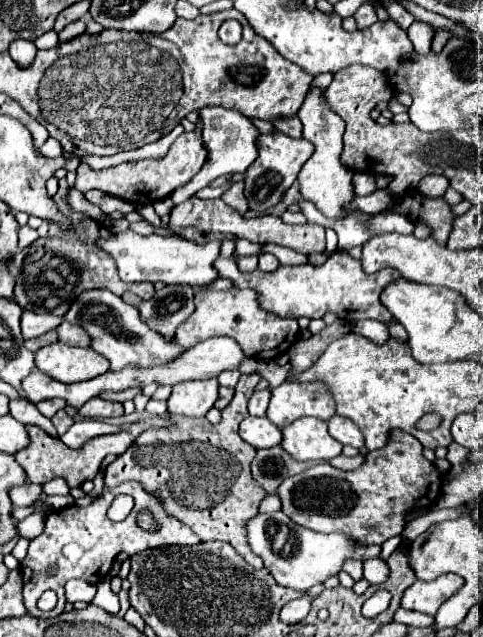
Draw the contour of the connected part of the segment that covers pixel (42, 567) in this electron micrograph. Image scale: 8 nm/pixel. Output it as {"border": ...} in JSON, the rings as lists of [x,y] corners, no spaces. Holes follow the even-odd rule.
{"border":[[[124,483],[114,489],[104,487],[104,493],[96,497],[88,507],[72,505],[72,507],[58,509],[46,517],[44,531],[36,539],[30,541],[28,555],[24,557],[20,565],[22,581],[24,581],[24,605],[32,617],[40,617],[40,619],[58,617],[66,607],[66,595],[64,595],[66,581],[84,579],[94,585],[100,583],[110,571],[110,565],[118,553],[126,551],[132,557],[132,555],[142,553],[144,549],[154,549],[154,547],[164,547],[164,545],[196,545],[196,543],[200,543],[200,539],[196,539],[196,535],[188,527],[184,527],[180,521],[168,517],[164,513],[164,507],[160,507],[160,503],[156,501],[156,497],[142,491],[140,483]],[[118,495],[130,495],[134,499],[134,509],[120,523],[110,521],[106,515],[110,503]],[[142,511],[150,511],[150,515],[156,519],[156,525],[158,525],[156,531],[146,531],[138,525],[138,515]],[[46,589],[54,589],[58,593],[58,605],[48,613],[40,611],[36,605],[40,595]]]}

